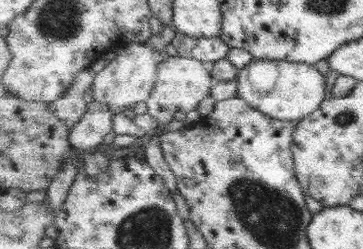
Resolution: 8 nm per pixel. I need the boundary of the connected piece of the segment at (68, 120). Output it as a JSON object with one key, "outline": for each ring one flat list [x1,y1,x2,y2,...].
{"outline":[[91,66,78,75,75,84,67,88,64,96,53,103,54,114,72,129,87,113,88,94,96,82,97,67]]}

